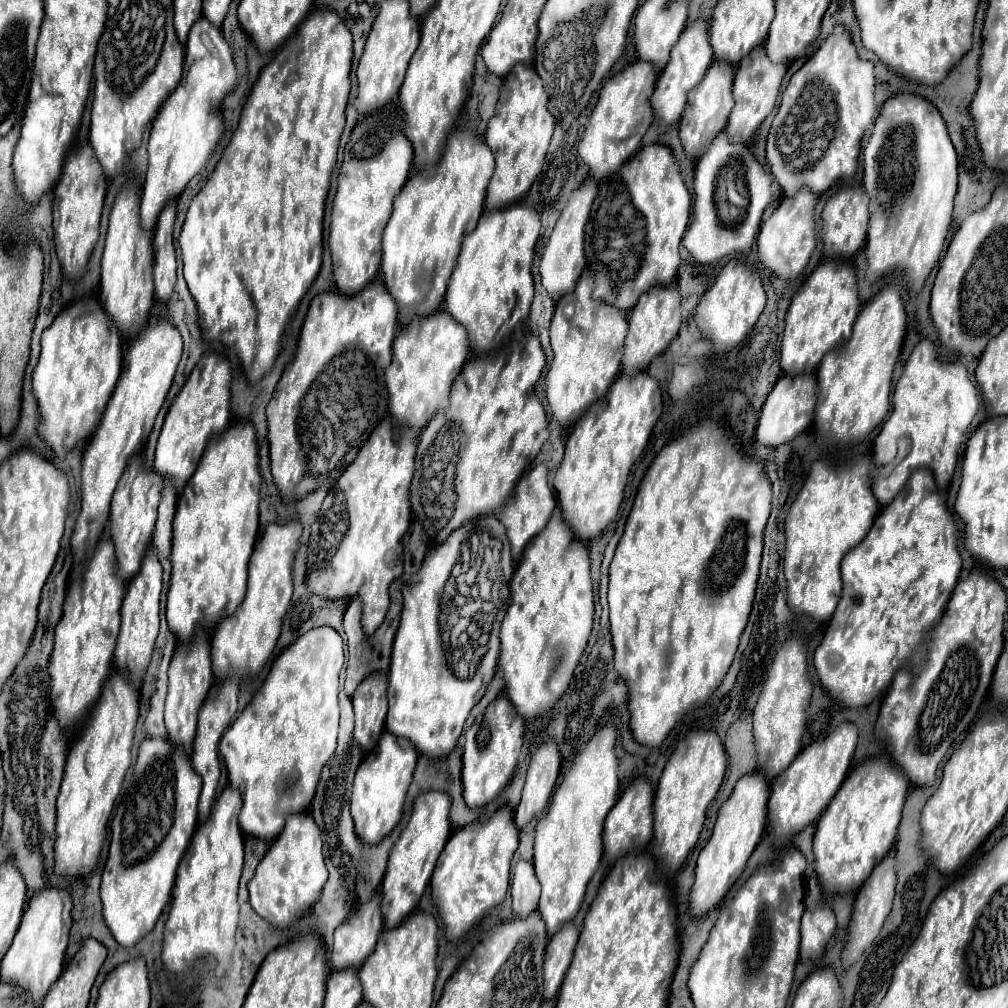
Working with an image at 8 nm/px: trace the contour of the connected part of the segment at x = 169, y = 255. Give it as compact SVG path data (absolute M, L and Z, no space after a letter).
M169 202L157 222L155 230L155 264L153 264L153 280L155 280L155 298L169 300L177 282L177 258L173 246L173 222L175 222L175 202Z

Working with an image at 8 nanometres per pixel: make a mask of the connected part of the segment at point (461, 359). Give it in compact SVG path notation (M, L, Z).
M445 310L427 318L415 318L409 328L399 332L393 342L393 362L385 370L389 392L389 412L397 426L409 426L421 432L435 412L449 406L449 392L467 362L469 342L465 326L459 326Z

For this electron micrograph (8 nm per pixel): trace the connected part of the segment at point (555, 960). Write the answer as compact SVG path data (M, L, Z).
M567 922L549 940L545 950L545 962L543 962L543 972L545 972L543 998L545 1000L555 1000L559 986L563 982L563 976L571 964L577 938L579 938L579 930L573 926L573 922Z

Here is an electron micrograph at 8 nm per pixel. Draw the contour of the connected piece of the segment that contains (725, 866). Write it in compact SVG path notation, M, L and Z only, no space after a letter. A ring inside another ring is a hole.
M753 772L753 774L745 774L735 784L735 790L727 798L727 802L719 808L713 834L707 846L701 850L695 868L695 884L689 894L689 910L693 916L703 918L709 910L717 908L717 904L725 898L729 888L745 870L747 860L755 850L755 846L759 844L765 830L767 798L769 798L769 782L759 772Z

